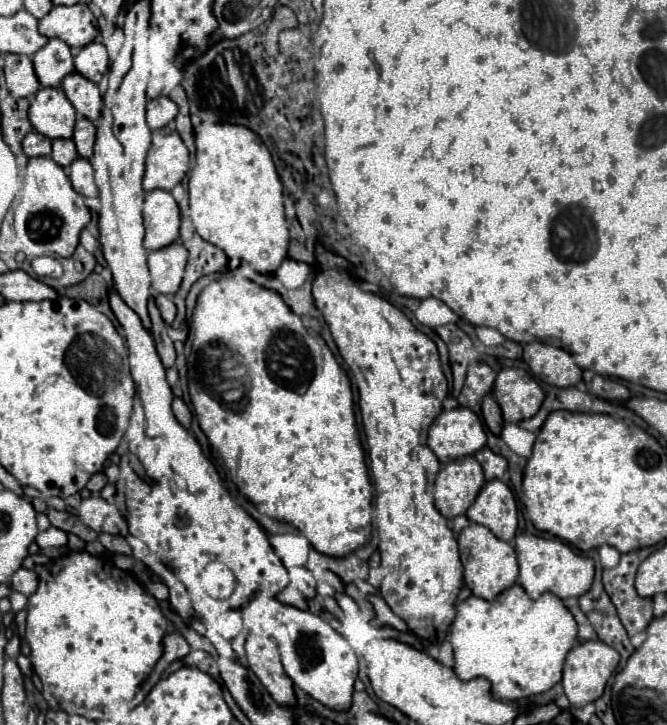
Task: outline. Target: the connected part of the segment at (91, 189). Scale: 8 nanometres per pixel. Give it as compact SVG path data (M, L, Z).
M85 158L73 160L73 164L69 166L69 180L71 180L73 188L83 196L97 196L99 194L95 182L93 182L93 168L91 168L89 160L85 160Z

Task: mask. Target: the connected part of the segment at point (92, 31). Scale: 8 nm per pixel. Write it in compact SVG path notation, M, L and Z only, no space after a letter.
M87 4L53 6L53 10L39 20L39 32L47 38L61 38L69 46L83 48L99 34L97 18Z

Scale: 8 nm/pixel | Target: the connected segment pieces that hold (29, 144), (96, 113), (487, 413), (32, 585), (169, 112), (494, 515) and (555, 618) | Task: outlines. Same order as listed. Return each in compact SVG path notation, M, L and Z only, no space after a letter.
M29 132L23 138L23 150L27 156L49 156L51 154L51 140L39 132Z
M73 72L63 78L61 88L65 90L65 96L69 98L69 102L81 116L85 116L89 120L97 120L101 116L103 98L101 98L101 92L95 82Z
M485 394L483 402L481 402L481 412L483 412L483 420L487 424L487 428L493 432L493 434L501 434L501 428L503 428L503 416L501 416L501 408L497 406L493 394Z
M19 568L11 578L11 588L25 594L25 596L31 596L37 590L37 584L39 584L37 574L27 568Z
M157 96L157 98L149 100L145 110L147 110L145 118L147 118L147 124L149 124L151 130L167 126L179 112L177 104L171 98L167 98L167 96Z
M489 480L467 510L467 518L487 526L497 538L511 542L517 532L517 504L509 486L501 480Z
M515 584L495 600L471 596L461 602L449 642L455 654L453 672L461 680L483 676L491 680L495 698L513 702L541 694L561 680L565 656L577 642L577 622L555 594L545 592L541 598L531 600Z

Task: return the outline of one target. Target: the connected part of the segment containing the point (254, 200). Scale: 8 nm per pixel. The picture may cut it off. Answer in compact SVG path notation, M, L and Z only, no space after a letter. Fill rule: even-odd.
M209 124L201 126L195 134L195 166L189 174L191 182L191 222L207 242L221 246L229 258L247 260L257 272L273 274L287 258L289 228L283 214L283 184L271 154L265 144L257 140L253 130L237 124Z

